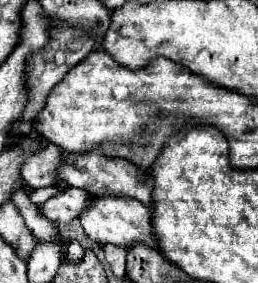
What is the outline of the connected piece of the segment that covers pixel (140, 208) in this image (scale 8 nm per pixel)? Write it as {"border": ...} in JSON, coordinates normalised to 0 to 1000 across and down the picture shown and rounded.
{"border":[[[360,689],[353,717],[306,753],[314,802],[329,830],[384,866],[438,859],[461,873],[500,873],[508,859],[562,859],[601,866],[593,802],[585,802],[585,739],[570,724],[547,724],[539,710],[516,710],[516,696],[422,696],[422,689]]]}

